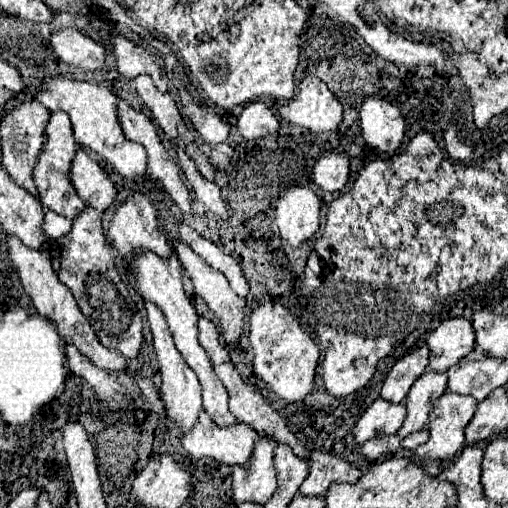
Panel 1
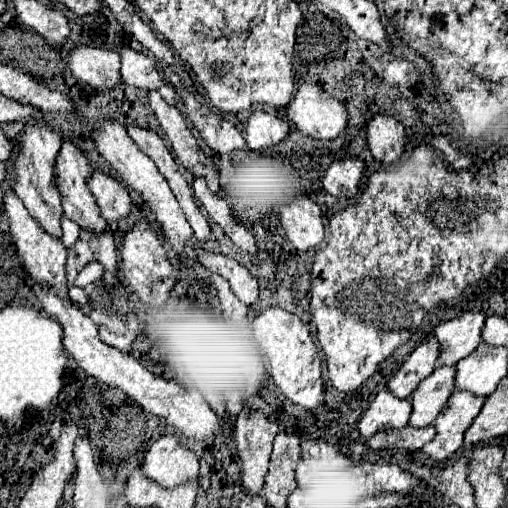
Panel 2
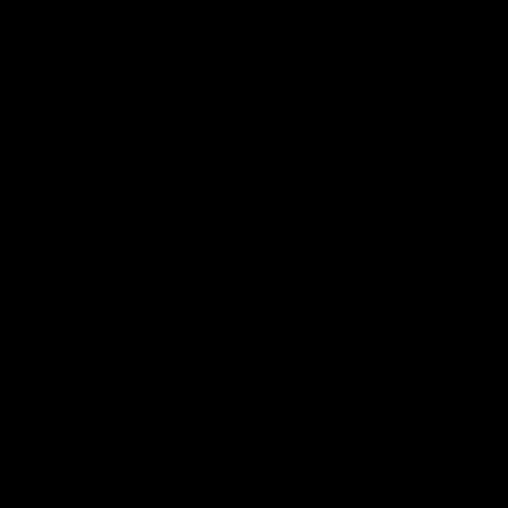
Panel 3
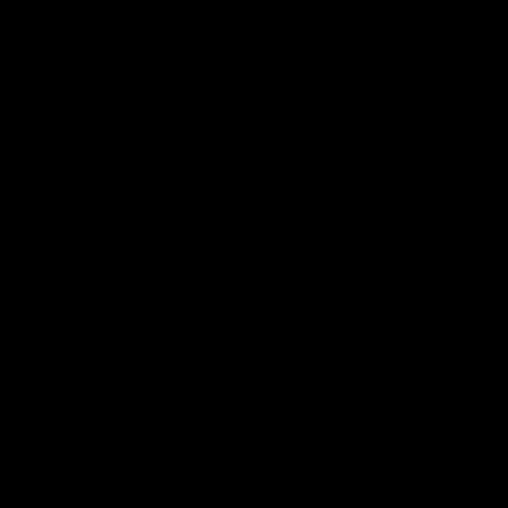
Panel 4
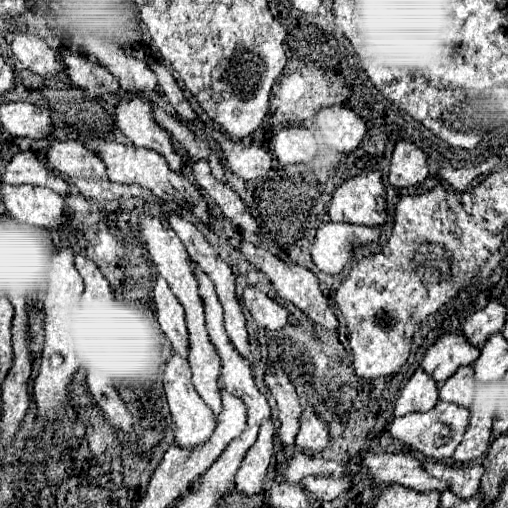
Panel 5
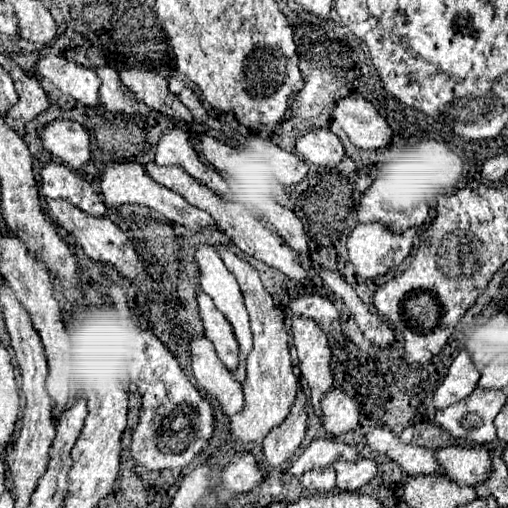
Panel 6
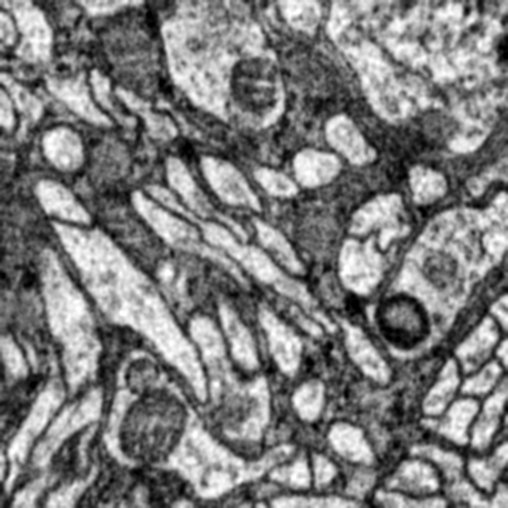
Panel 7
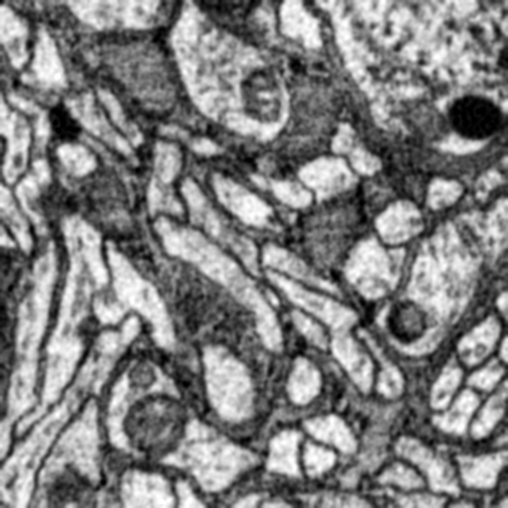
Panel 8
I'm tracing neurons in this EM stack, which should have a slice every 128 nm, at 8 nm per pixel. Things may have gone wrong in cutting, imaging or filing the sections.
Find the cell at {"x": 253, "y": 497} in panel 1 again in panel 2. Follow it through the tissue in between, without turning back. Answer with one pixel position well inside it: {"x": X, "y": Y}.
{"x": 255, "y": 432}

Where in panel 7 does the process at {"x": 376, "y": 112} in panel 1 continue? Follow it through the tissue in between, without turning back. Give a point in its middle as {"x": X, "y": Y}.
{"x": 428, "y": 184}

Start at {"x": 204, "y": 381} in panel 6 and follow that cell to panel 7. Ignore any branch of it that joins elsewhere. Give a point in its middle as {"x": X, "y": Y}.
{"x": 127, "y": 297}

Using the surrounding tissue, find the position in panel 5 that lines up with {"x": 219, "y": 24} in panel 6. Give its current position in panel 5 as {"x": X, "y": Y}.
{"x": 205, "y": 26}

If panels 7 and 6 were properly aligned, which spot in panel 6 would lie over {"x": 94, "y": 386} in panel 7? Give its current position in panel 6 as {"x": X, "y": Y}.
{"x": 122, "y": 388}

